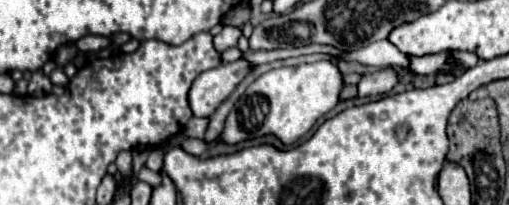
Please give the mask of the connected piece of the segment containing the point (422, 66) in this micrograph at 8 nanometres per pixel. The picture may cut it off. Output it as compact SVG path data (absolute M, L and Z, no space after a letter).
M425 54L425 56L407 56L409 58L409 68L417 74L435 74L437 70L447 70L447 68L453 68L453 66L447 66L445 60L447 60L447 54Z

